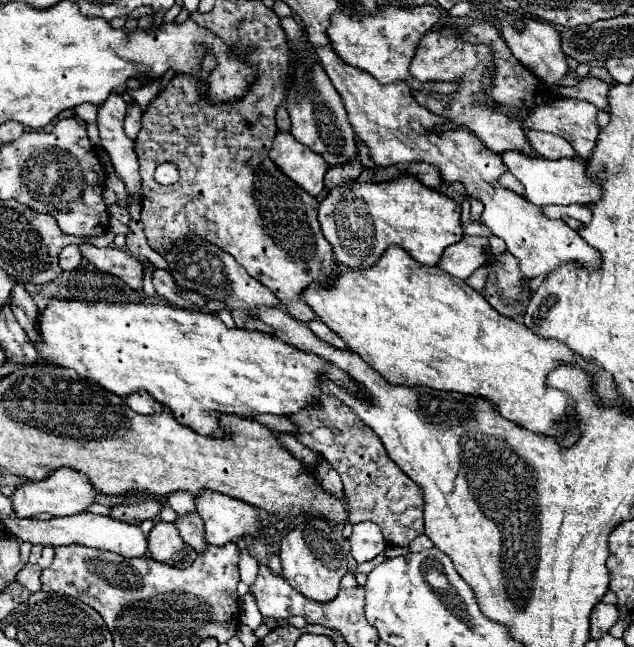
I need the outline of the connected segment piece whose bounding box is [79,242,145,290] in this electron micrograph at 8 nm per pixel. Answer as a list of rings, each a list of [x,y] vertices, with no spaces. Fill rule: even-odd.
[[[89,242],[81,244],[81,256],[85,256],[97,270],[109,272],[117,278],[121,278],[125,284],[129,284],[133,290],[143,288],[143,264],[139,258],[129,256],[127,252],[119,248],[97,248]]]

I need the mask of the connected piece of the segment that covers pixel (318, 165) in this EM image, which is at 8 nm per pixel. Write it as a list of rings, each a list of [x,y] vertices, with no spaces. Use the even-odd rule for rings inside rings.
[[[279,130],[275,134],[269,156],[291,180],[301,184],[301,188],[305,188],[311,196],[321,194],[325,186],[323,176],[327,172],[327,164],[317,152],[297,142],[291,132]]]

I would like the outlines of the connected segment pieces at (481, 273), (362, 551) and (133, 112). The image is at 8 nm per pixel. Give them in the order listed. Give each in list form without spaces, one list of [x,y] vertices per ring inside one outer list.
[[[483,264],[479,266],[469,278],[467,278],[467,284],[477,290],[477,292],[483,292],[485,290],[485,280],[487,280],[487,274],[489,274],[489,264]]]
[[[373,522],[355,524],[349,542],[351,542],[351,554],[357,562],[373,560],[379,552],[385,550],[385,540],[383,540],[381,528]]]
[[[135,100],[127,106],[127,116],[125,116],[124,119],[124,130],[131,140],[135,140],[137,132],[141,130],[141,108],[139,108],[139,104],[137,104]]]

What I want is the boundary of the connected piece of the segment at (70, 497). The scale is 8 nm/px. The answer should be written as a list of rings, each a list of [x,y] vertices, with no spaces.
[[[59,468],[53,470],[45,480],[25,482],[23,486],[15,488],[11,494],[11,502],[13,502],[13,512],[19,518],[31,518],[39,512],[49,512],[53,516],[71,516],[77,512],[85,512],[85,508],[93,504],[95,494],[97,490],[89,484],[85,476],[81,476],[81,472],[75,472],[71,468]]]

